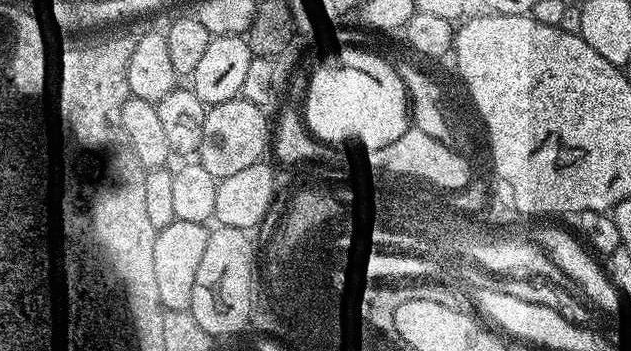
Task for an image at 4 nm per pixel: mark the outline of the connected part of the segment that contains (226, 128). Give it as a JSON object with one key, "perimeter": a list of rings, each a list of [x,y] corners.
{"perimeter":[[[237,97],[213,104],[207,110],[206,121],[203,122],[202,143],[196,155],[204,169],[219,181],[259,162],[265,156],[263,153],[265,149],[267,152],[269,143],[270,121],[267,115],[248,98]]]}

